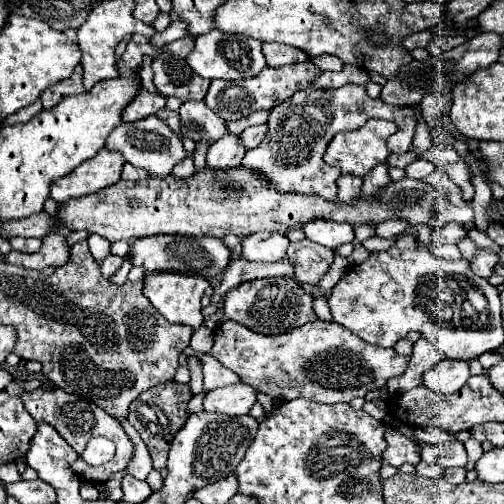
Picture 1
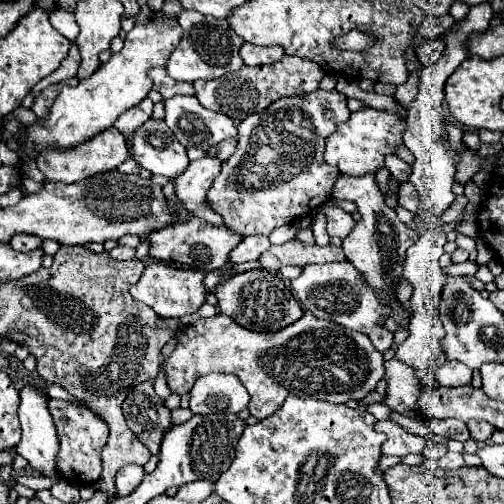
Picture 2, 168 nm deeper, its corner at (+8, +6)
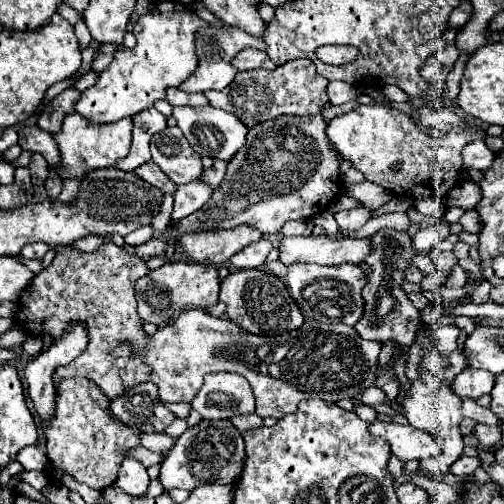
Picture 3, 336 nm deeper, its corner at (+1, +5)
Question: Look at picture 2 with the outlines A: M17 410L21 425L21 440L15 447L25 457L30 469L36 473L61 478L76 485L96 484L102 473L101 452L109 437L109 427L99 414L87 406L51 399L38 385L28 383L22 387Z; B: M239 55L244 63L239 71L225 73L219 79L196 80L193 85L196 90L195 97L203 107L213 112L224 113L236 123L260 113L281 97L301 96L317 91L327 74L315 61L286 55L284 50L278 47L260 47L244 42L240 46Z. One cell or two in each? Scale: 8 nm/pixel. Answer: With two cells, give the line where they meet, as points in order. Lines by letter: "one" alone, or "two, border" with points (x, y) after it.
A: two, border (49, 398), (47, 406), (58, 442), (54, 457), (55, 467), (61, 477)
B: two, border (285, 54), (271, 64), (244, 66)

